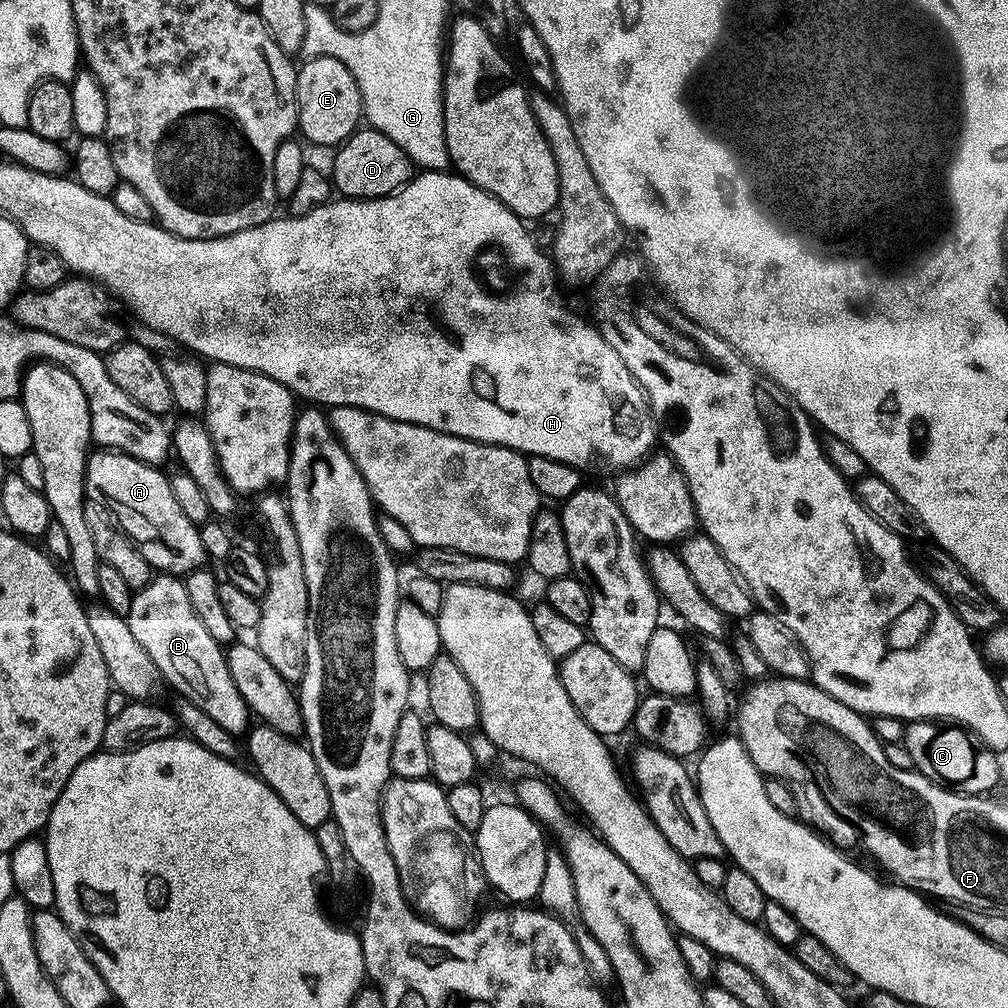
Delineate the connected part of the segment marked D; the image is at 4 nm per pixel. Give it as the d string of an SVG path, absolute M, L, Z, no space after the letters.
M360 130L355 136L350 137L347 144L343 145L335 153L336 165L330 171L331 179L334 181L334 188L341 197L349 200L381 200L387 196L393 196L401 188L411 184L414 179L414 165L408 156L390 138L375 130Z

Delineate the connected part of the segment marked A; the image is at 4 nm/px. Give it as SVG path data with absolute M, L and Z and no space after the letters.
M96 450L88 457L87 499L98 502L98 506L106 506L116 527L135 544L142 558L146 558L146 562L150 562L157 573L184 578L189 572L197 572L199 568L205 567L206 555L200 537L201 529L182 514L172 489L172 481L164 474L161 469L151 468L149 464L138 462L121 452Z

